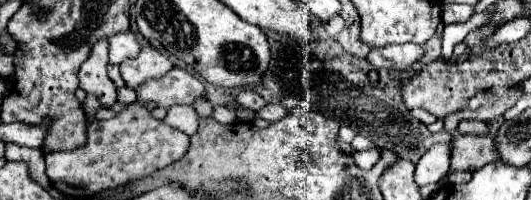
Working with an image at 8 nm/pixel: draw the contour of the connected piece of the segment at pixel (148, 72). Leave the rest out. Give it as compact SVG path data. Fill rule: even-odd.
M142 46L142 52L138 58L126 60L120 64L122 78L124 78L126 86L132 90L136 90L138 86L142 86L144 82L148 82L152 78L162 78L172 68L174 66L166 56L162 56L158 50L148 48L148 46Z

